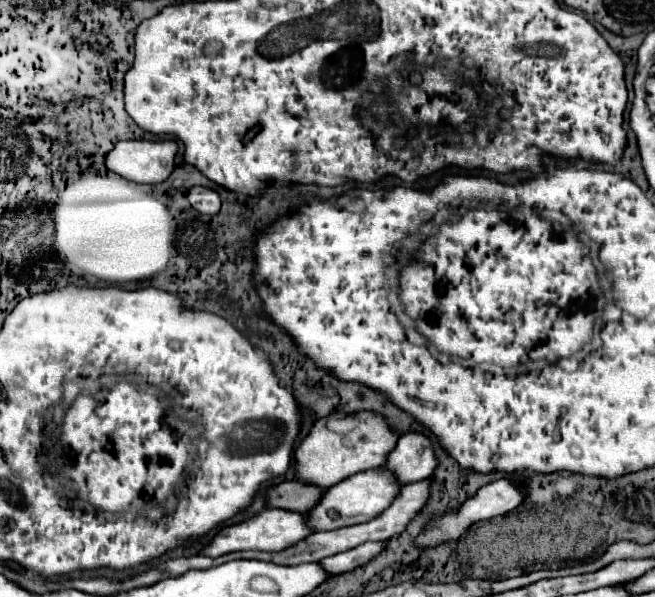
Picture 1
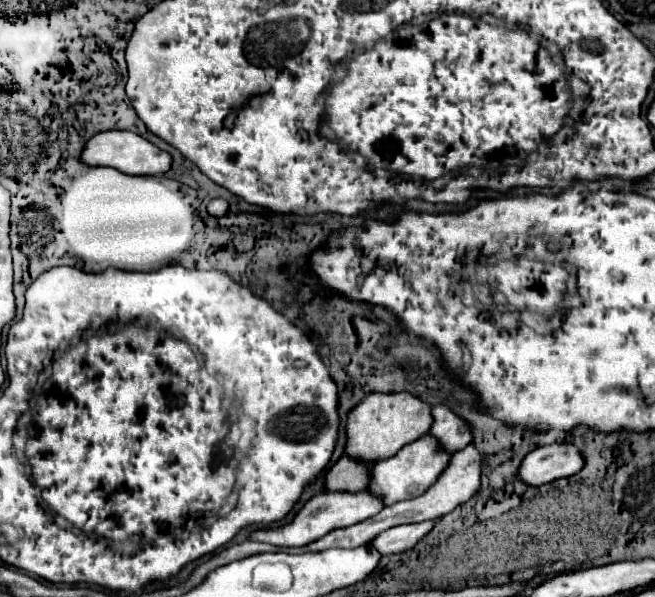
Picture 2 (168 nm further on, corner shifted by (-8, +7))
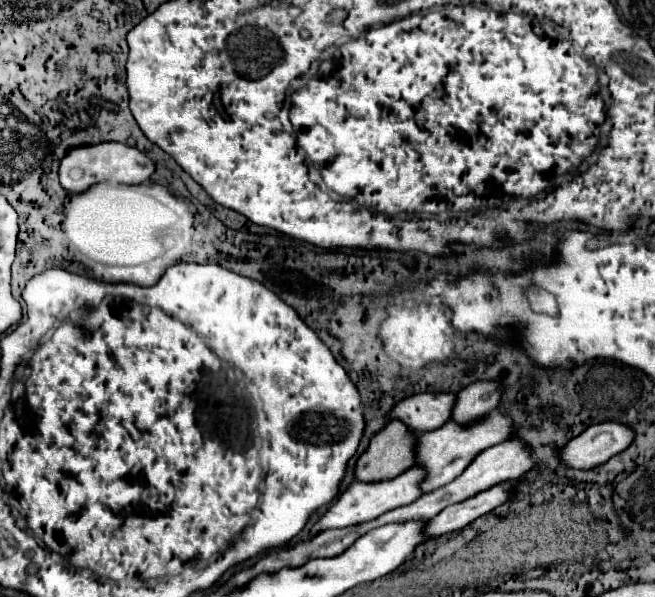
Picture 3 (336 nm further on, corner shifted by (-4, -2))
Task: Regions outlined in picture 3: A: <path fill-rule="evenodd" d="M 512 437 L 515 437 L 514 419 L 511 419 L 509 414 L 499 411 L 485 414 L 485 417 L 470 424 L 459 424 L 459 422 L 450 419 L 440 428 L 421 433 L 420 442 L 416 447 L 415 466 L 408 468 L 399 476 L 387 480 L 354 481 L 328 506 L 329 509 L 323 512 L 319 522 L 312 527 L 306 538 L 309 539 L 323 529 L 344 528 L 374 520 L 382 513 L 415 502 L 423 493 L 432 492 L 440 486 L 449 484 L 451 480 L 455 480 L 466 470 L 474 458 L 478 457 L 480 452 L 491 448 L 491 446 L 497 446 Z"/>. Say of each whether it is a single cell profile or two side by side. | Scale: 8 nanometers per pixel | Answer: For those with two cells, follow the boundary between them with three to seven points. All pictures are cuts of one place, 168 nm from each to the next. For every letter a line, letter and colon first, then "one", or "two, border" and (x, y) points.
A: two, border (415, 465), (421, 464), (427, 474), (427, 477), (420, 485), (420, 489), (423, 492)

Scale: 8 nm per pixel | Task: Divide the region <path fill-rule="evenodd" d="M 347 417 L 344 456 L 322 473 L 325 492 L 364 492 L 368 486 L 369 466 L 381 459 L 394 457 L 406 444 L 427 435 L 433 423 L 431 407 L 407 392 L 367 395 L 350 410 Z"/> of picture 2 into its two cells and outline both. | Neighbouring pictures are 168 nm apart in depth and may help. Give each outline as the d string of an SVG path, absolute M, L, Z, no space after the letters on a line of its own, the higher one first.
M407 392L397 394L374 393L363 397L347 415L344 456L357 463L374 464L394 457L406 444L417 441L430 430L431 407Z
M343 456L335 465L324 471L325 492L364 492L368 486L369 464Z

